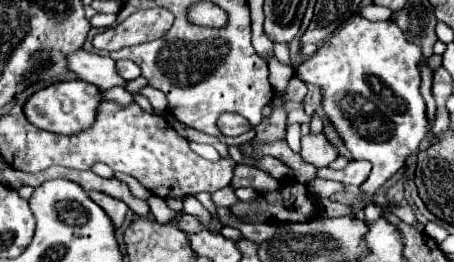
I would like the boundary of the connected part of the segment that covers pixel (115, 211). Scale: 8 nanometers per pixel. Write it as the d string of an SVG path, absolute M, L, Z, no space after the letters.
M89 192L89 196L91 196L91 200L93 200L95 204L99 204L99 206L105 210L105 214L111 218L111 222L113 222L115 228L119 228L119 226L123 224L127 206L125 206L121 200L111 198L111 196L103 194L103 192Z

